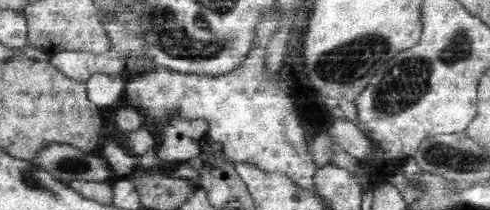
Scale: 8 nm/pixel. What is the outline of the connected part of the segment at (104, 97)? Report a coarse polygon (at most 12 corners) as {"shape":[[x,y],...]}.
{"shape":[[96,73],[85,83],[87,98],[101,106],[120,104],[126,81]]}

